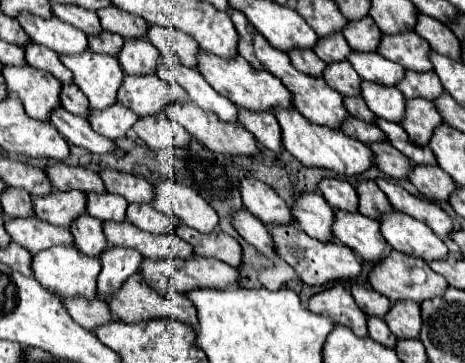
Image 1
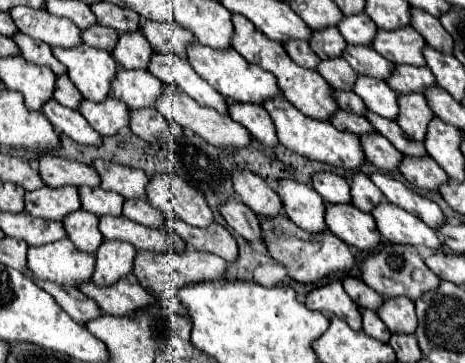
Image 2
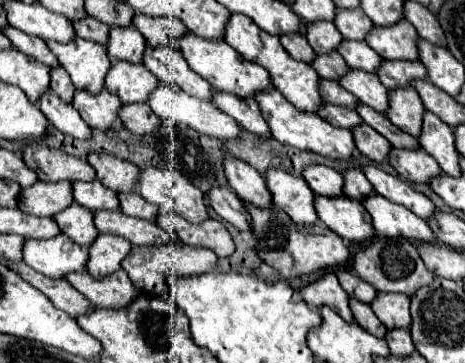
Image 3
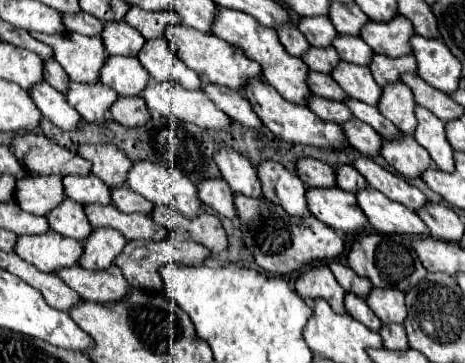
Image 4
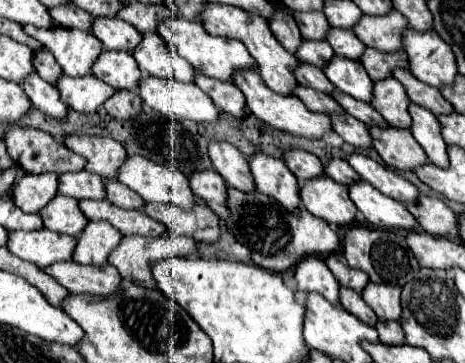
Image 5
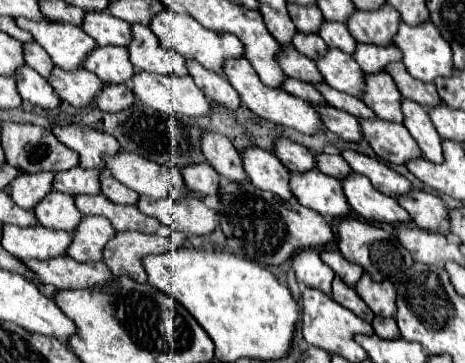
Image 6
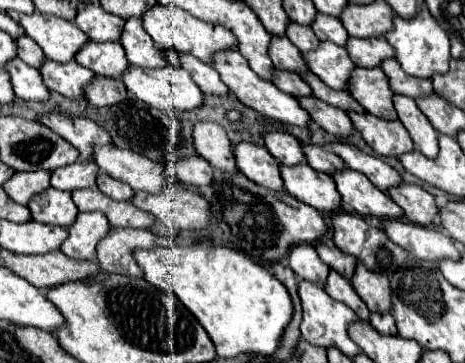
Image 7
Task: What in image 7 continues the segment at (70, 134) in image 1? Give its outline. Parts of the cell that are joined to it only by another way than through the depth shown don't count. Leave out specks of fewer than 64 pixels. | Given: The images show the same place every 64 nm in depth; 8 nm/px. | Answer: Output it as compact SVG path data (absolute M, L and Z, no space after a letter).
M16 58L12 64L8 64L8 72L12 76L12 86L18 98L36 100L36 102L50 100L50 90L44 86L42 76L36 68L28 68L28 64Z

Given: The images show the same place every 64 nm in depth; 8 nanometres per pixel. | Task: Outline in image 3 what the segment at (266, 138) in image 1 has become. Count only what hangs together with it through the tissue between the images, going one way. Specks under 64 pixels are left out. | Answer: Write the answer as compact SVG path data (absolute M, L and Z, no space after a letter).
M216 92L216 100L214 104L226 112L228 116L232 116L244 130L256 134L256 136L264 136L264 138L272 138L270 136L270 128L268 122L264 120L258 102L254 98L248 100L240 100L238 96L230 96L224 92Z

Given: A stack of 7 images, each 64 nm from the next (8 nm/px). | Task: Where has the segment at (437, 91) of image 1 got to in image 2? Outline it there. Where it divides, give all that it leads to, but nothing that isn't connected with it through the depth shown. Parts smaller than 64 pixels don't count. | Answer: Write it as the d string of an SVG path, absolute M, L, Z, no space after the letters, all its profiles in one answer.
M398 64L396 72L392 74L392 80L388 82L388 86L392 90L396 90L398 94L424 94L424 88L432 88L436 86L436 78L430 72L428 66L406 66L406 64Z

